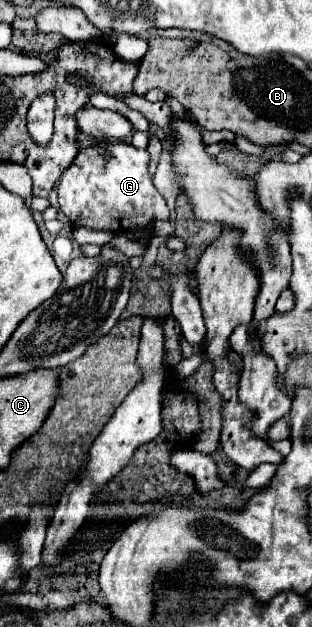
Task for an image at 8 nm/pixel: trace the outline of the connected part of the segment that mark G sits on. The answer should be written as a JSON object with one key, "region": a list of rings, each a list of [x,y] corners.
{"region":[[[99,141],[81,149],[75,161],[61,173],[57,187],[59,207],[71,227],[103,229],[125,233],[133,227],[151,225],[153,221],[169,219],[169,209],[163,195],[155,189],[147,171],[149,153],[129,143]]]}

